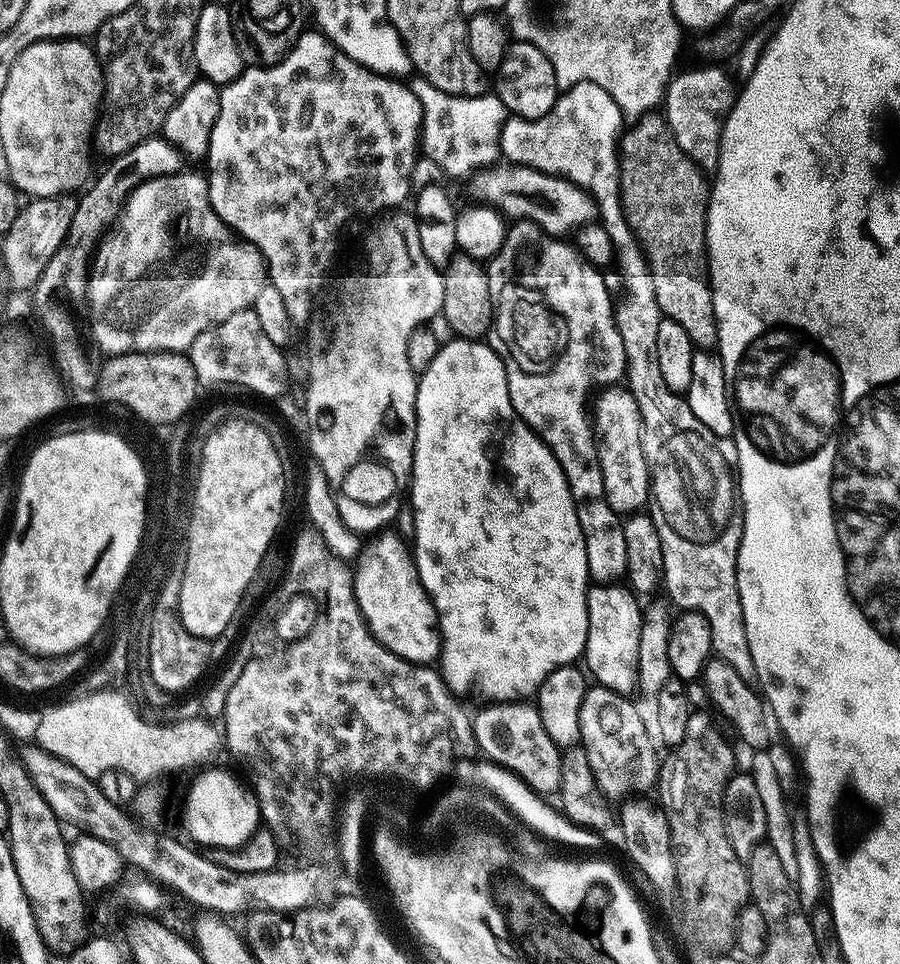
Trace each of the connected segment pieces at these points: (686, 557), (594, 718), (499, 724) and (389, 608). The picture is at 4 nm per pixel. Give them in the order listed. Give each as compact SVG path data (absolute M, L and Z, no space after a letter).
M578 82L574 87L557 95L550 114L537 120L512 116L505 124L503 121L500 128L500 151L505 161L522 164L526 168L536 168L540 172L574 182L591 194L596 203L598 223L604 227L606 234L610 234L610 242L613 243L616 255L614 268L615 271L620 271L620 280L624 283L624 297L621 300L619 297L614 311L618 334L622 334L622 346L626 346L626 386L634 394L638 410L642 414L642 450L648 463L650 515L654 526L658 526L658 538L662 538L662 588L663 591L668 591L667 599L677 609L701 612L706 622L710 622L713 653L719 659L730 662L730 666L734 666L734 670L738 670L744 680L752 682L757 679L757 675L754 670L754 658L750 658L750 646L746 642L746 622L736 577L736 559L744 533L744 514L733 468L736 442L729 437L714 434L714 430L706 430L706 426L702 426L702 422L694 418L694 410L690 410L687 399L681 393L672 392L670 386L666 386L662 373L658 371L658 322L662 319L662 313L658 298L654 298L654 282L650 278L644 251L626 222L620 201L618 145L625 128L624 111L618 106L618 102L614 102L614 98L610 98L610 94L606 94L606 90L602 90L602 86L594 82Z
M589 686L582 698L582 710L578 714L580 738L586 750L586 758L590 758L590 766L596 772L601 792L612 802L631 794L647 793L644 792L647 788L655 789L662 767L662 761L656 757L657 745L650 735L649 725L648 728L644 725L639 710L632 702L621 692Z
M535 703L488 704L481 708L484 709L477 716L471 717L476 748L484 751L481 753L488 760L518 775L533 791L541 794L559 793L562 782L561 749L557 748L550 734L546 734L546 726L542 726Z
M380 530L354 563L352 585L360 613L382 646L411 664L431 665L440 655L440 623L436 607L422 586L413 549L392 530Z

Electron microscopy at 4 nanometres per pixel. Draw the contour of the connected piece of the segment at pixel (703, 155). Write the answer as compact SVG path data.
M700 66L689 72L673 75L662 101L663 115L668 121L672 137L678 142L684 155L693 160L705 174L715 173L720 161L720 139L726 118L732 109L734 88L732 80L720 66Z

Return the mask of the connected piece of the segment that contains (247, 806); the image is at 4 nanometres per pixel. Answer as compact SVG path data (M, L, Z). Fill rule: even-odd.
M220 768L202 773L193 782L188 801L184 804L184 828L188 831L187 839L193 845L205 849L233 849L243 845L253 835L262 822L260 803L256 800L255 791L247 783L244 784L239 784L230 773Z

